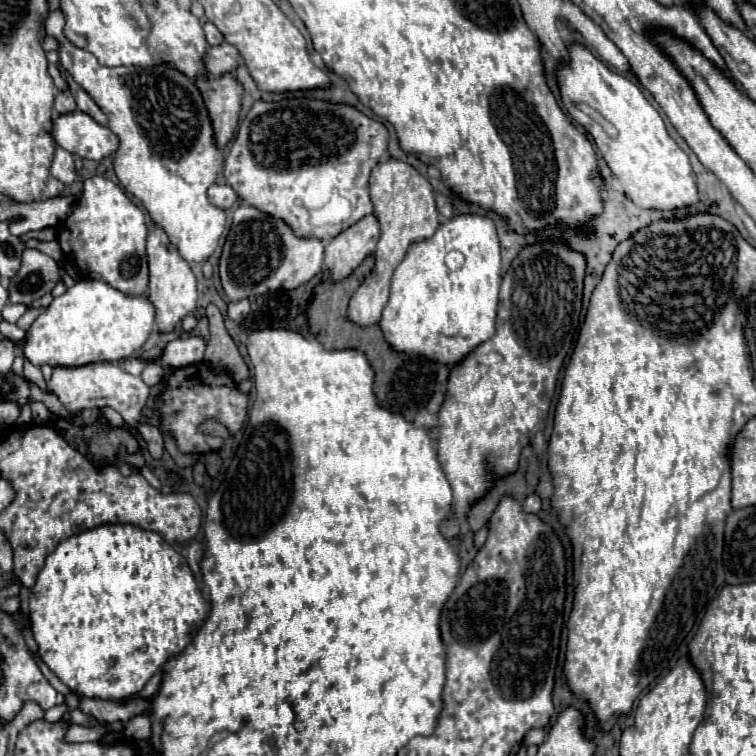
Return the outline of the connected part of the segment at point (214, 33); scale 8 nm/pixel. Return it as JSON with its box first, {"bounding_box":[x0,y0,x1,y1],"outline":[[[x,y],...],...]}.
{"bounding_box":[204,22,224,46],"outline":[[[206,22],[204,24],[204,32],[206,32],[206,40],[208,40],[210,46],[216,46],[216,44],[222,44],[224,42],[224,36],[220,34],[220,30],[212,22]]]}

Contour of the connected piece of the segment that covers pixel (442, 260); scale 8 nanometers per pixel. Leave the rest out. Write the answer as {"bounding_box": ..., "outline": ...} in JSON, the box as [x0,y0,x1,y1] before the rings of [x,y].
{"bounding_box":[380,214,502,366],"outline":[[[462,214],[440,226],[428,240],[410,246],[404,262],[394,270],[390,284],[390,300],[382,312],[380,328],[392,350],[402,354],[418,354],[432,362],[456,366],[478,344],[494,336],[494,316],[498,308],[498,290],[502,282],[500,242],[496,226],[488,216]]]}

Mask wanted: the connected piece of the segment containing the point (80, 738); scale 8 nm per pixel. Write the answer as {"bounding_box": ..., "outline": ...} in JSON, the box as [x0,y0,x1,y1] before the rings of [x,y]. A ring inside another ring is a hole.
{"bounding_box":[64,724,106,742],"outline":[[[70,724],[68,726],[68,734],[64,734],[64,738],[68,738],[68,742],[96,742],[102,736],[106,736],[106,726],[96,726],[96,728],[84,728],[84,726],[76,726]]]}

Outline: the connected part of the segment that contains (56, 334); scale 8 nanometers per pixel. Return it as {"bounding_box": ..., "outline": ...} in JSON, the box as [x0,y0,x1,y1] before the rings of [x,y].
{"bounding_box":[24,280,154,366],"outline":[[[80,280],[32,322],[24,338],[24,356],[34,366],[84,366],[132,358],[154,330],[154,308],[144,296],[124,296],[100,280]]]}

